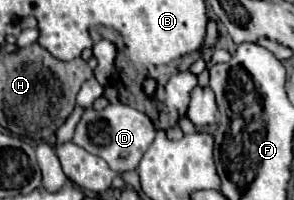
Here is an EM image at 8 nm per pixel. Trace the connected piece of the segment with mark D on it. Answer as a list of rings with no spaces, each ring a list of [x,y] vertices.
[[[123,103],[107,105],[103,111],[87,109],[73,135],[73,143],[87,149],[89,153],[105,159],[107,165],[117,173],[133,171],[139,165],[147,147],[153,143],[153,139],[155,139],[155,127],[153,127],[151,119],[145,113],[141,113],[129,105],[123,105]]]

